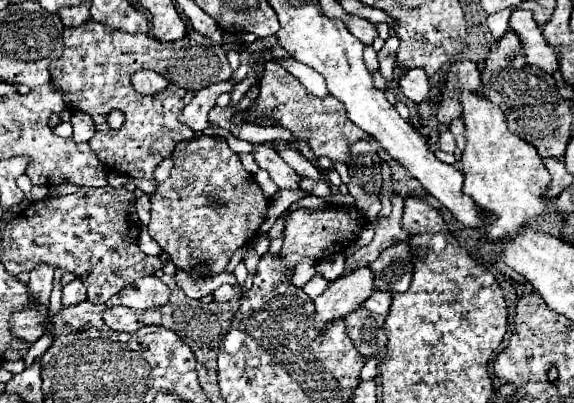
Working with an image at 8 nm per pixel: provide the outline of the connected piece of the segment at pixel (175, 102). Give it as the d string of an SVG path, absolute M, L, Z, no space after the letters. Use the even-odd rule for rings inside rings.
M88 19L78 27L66 27L62 37L62 57L50 63L50 73L54 77L52 81L60 85L68 107L90 113L94 119L96 133L90 143L98 157L104 159L110 171L128 177L152 179L154 167L170 155L170 149L174 149L176 143L194 137L194 131L178 121L180 107L192 101L194 91L200 91L212 83L228 81L232 75L226 49L212 45L206 35L200 37L194 31L186 33L180 41L160 43L150 33L124 33L122 29L112 29L104 23ZM138 69L162 73L170 83L178 83L186 89L168 85L156 95L140 95L130 83L132 73ZM114 109L122 111L126 117L122 129L112 129L106 123L108 113Z

